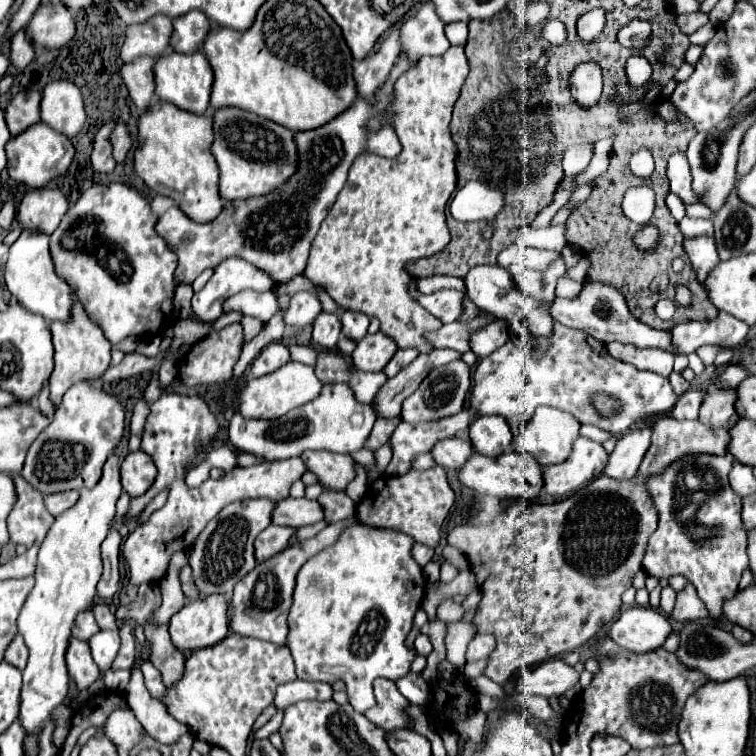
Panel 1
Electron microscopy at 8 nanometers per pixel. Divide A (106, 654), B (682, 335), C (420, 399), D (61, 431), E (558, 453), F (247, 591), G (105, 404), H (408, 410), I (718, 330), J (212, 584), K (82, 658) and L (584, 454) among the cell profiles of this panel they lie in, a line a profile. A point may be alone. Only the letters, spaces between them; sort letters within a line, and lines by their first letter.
A
B I
C H
D G
E
F
J
K
L

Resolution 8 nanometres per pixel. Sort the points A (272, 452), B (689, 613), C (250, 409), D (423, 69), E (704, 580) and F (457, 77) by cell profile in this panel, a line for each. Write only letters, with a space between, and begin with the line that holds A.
A
B
C
D F
E

